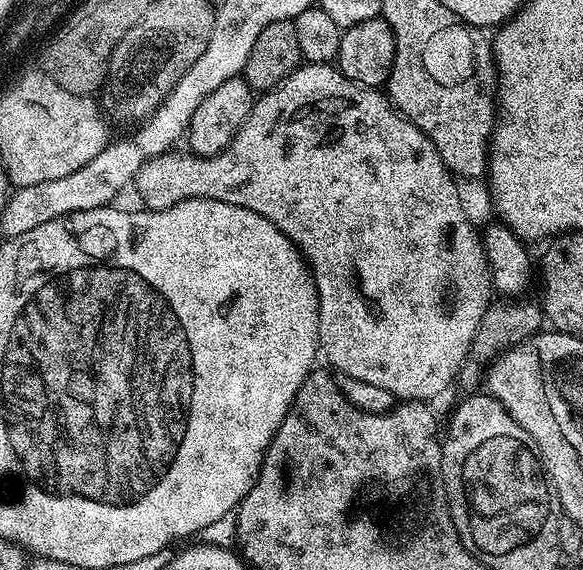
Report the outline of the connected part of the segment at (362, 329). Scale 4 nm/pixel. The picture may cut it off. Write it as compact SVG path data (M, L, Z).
M305 63L296 67L282 83L264 92L254 102L251 113L245 118L245 124L237 130L237 138L226 151L208 157L192 153L177 154L148 159L143 169L139 169L135 188L145 202L142 204L150 211L166 211L188 199L214 199L251 209L251 213L259 213L259 217L267 217L267 221L276 225L297 246L301 256L308 262L309 270L313 272L319 297L319 347L324 358L325 355L329 358L328 366L334 372L387 389L401 401L433 401L440 391L452 385L465 359L467 363L470 358L475 329L479 329L479 321L483 321L483 313L494 294L493 283L489 279L489 262L478 228L473 228L461 204L461 195L457 192L458 180L443 165L439 149L435 149L430 139L389 102L388 94L371 87L362 87L328 63Z

